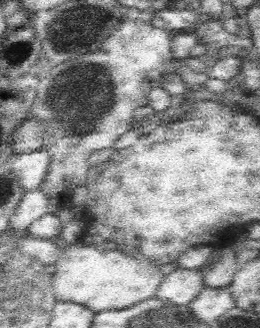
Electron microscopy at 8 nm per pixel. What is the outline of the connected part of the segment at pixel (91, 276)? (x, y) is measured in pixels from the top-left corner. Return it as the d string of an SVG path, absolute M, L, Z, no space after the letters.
M73 244L67 248L63 246L57 268L53 266L51 274L51 286L59 302L83 304L93 312L123 310L135 306L137 302L155 298L157 286L161 280L165 280L159 266L149 260L139 260L119 250L99 250L97 246L83 244Z

